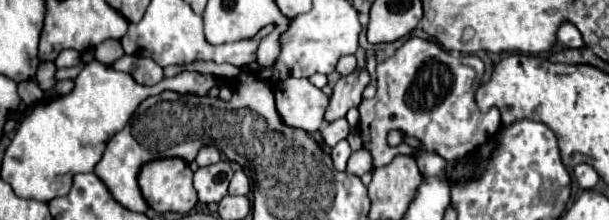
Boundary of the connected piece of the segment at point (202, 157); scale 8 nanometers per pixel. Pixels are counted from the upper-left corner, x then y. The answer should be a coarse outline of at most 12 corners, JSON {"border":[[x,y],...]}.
{"border":[[201,147],[195,157],[199,167],[221,159],[217,147]]}

